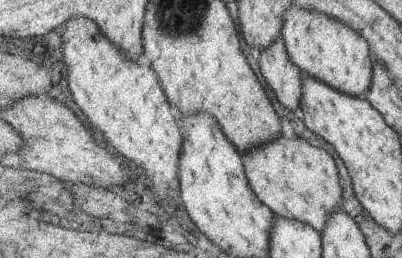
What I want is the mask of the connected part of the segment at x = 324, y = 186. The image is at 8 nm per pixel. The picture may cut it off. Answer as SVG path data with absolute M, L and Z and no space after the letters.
M281 135L279 139L251 149L243 156L251 187L275 215L299 219L322 233L331 213L342 207L343 186L335 159L325 148L311 145L311 142L296 135L290 138Z

